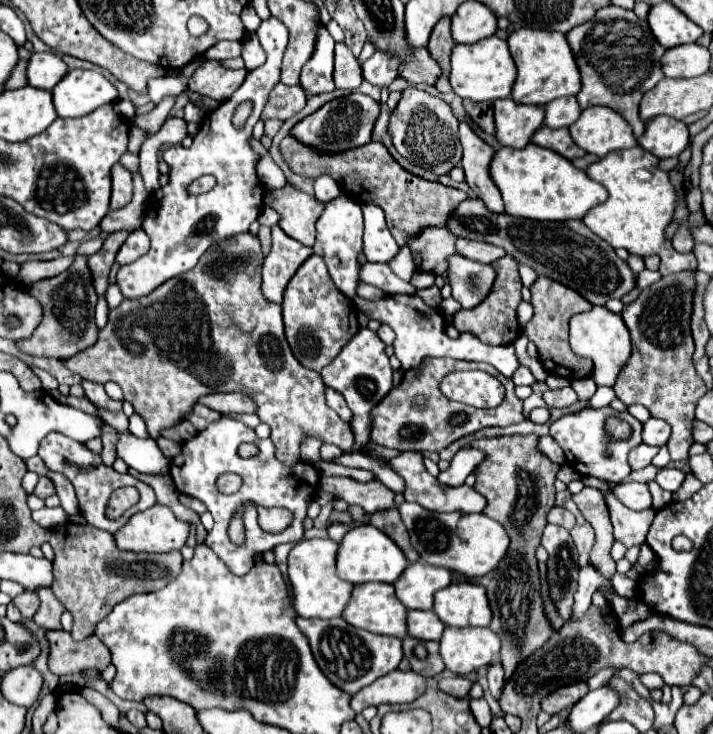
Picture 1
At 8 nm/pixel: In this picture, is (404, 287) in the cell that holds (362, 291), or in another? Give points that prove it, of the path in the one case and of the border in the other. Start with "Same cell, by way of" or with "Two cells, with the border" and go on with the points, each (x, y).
Two cells, with the border (362, 281), (365, 282), (365, 284), (376, 286), (377, 288), (381, 289), (386, 295)

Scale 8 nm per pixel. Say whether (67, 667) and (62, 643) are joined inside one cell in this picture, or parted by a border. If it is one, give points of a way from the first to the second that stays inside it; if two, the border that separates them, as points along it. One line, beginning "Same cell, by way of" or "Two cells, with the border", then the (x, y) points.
Same cell, by way of (66, 655)

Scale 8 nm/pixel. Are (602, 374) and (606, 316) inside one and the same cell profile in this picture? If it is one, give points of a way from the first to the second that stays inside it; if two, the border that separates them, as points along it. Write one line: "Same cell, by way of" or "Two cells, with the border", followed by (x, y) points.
Same cell, by way of (606, 345)

